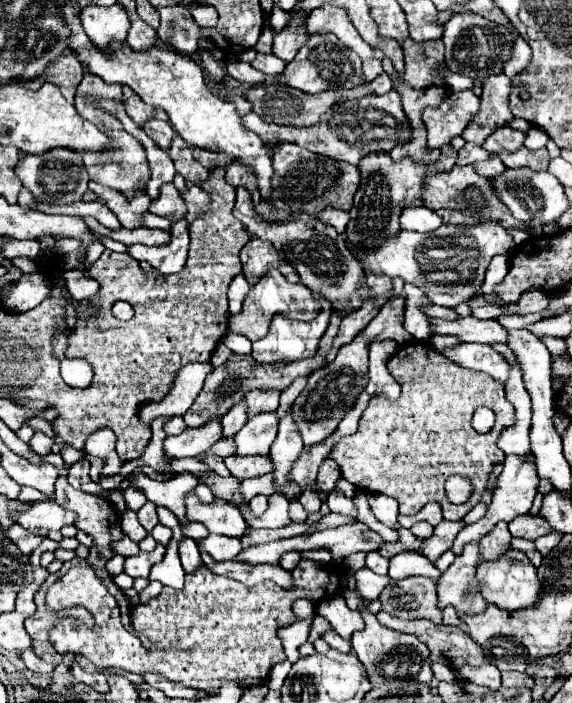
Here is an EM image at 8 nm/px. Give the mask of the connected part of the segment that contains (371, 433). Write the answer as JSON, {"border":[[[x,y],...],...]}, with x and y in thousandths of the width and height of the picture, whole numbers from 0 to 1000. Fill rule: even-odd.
{"border":[[[715,486],[715,489],[701,492],[691,501],[691,506],[677,515],[677,526],[701,549],[701,563],[694,569],[680,569],[677,563],[652,563],[642,583],[635,586],[635,592],[628,597],[624,615],[596,623],[582,634],[575,651],[593,660],[600,680],[607,686],[614,686],[617,691],[628,691],[628,697],[652,700],[652,703],[677,703],[677,706],[691,708],[698,714],[698,731],[722,734],[747,714],[760,711],[774,723],[774,737],[809,740],[813,731],[841,711],[841,703],[848,697],[851,677],[855,677],[862,660],[879,657],[879,643],[869,634],[876,615],[900,603],[900,583],[897,583],[893,572],[883,566],[879,546],[862,541],[848,529],[813,526],[809,521],[785,515],[774,504],[767,504],[760,495],[753,495],[750,489],[740,489],[740,486]],[[837,578],[858,580],[869,592],[869,600],[855,617],[834,617],[823,609],[823,592]],[[792,674],[806,674],[806,677],[820,680],[830,691],[823,708],[806,720],[788,717],[774,697],[781,677],[792,677]]]}

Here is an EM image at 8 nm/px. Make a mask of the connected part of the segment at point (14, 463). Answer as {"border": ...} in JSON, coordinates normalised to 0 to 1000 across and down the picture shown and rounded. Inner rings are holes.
{"border":[[[9,643],[2,651],[2,663],[12,669],[12,674],[30,688],[54,691],[82,706],[93,706],[96,683],[100,683],[100,666],[93,660],[86,660],[86,657],[54,660],[51,654],[44,654],[23,643]]]}

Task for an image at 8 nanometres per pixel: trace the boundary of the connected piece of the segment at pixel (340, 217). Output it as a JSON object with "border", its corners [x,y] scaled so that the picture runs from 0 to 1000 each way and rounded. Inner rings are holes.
{"border":[[[586,296],[565,299],[565,302],[558,304],[558,310],[561,310],[568,319],[582,321],[591,333],[603,330],[607,313],[610,313],[607,302],[596,302],[596,299],[586,299]]]}

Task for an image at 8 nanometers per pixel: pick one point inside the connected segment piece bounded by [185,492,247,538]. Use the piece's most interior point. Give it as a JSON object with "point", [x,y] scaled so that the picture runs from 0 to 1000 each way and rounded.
{"point":[385,735]}

